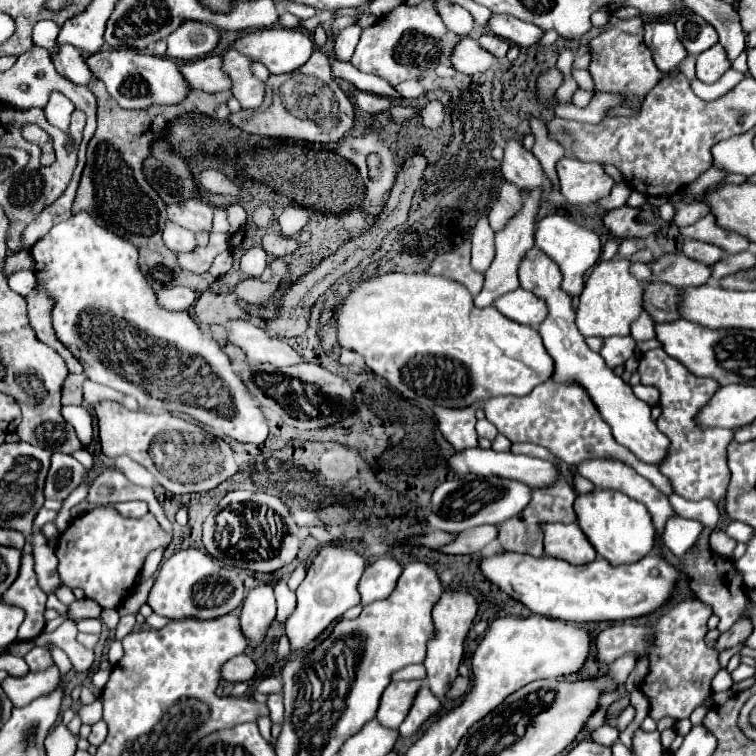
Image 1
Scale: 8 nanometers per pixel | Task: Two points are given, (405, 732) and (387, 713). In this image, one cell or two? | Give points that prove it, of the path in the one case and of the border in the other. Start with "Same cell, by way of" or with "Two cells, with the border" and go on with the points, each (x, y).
Two cells, with the border (398, 729), (400, 724), (406, 719), (415, 697), (421, 691), (421, 687), (426, 684)

